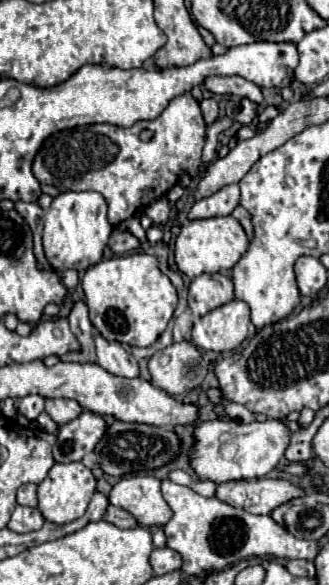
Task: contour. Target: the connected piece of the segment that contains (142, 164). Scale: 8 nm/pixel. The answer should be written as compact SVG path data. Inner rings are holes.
M185 92L185 94L175 96L157 118L135 122L131 128L119 128L119 126L111 126L111 124L89 124L89 126L77 126L71 130L61 130L61 132L51 134L43 142L43 146L39 148L39 152L33 160L33 176L41 184L55 186L59 192L95 190L95 192L103 194L103 198L109 204L109 222L113 226L117 226L119 222L131 218L135 214L135 210L141 210L141 208L149 206L151 202L163 198L169 192L169 188L177 184L177 180L183 172L189 172L191 176L195 176L199 172L201 152L203 152L203 144L205 144L205 128L207 126L203 122L199 102L189 92ZM143 128L153 130L153 138L147 142L143 142L139 138L139 132Z

